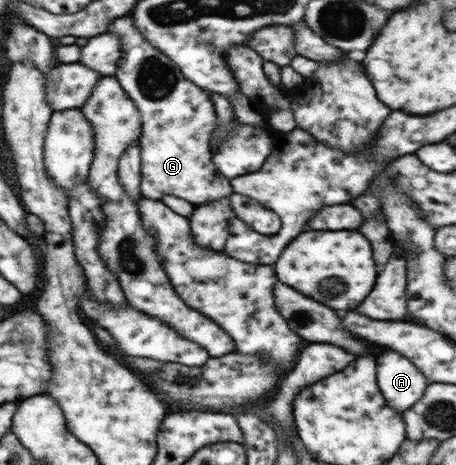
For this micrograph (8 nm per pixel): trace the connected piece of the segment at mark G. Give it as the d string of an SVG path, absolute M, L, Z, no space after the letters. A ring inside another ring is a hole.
M118 18L110 24L108 32L120 34L122 58L118 60L115 75L121 87L129 95L140 111L142 132L139 138L141 156L141 198L161 200L164 196L174 196L190 202L194 206L230 198L230 179L218 172L212 161L210 142L217 127L217 114L209 92L186 79L174 60L150 43L146 36L138 32L132 18Z

